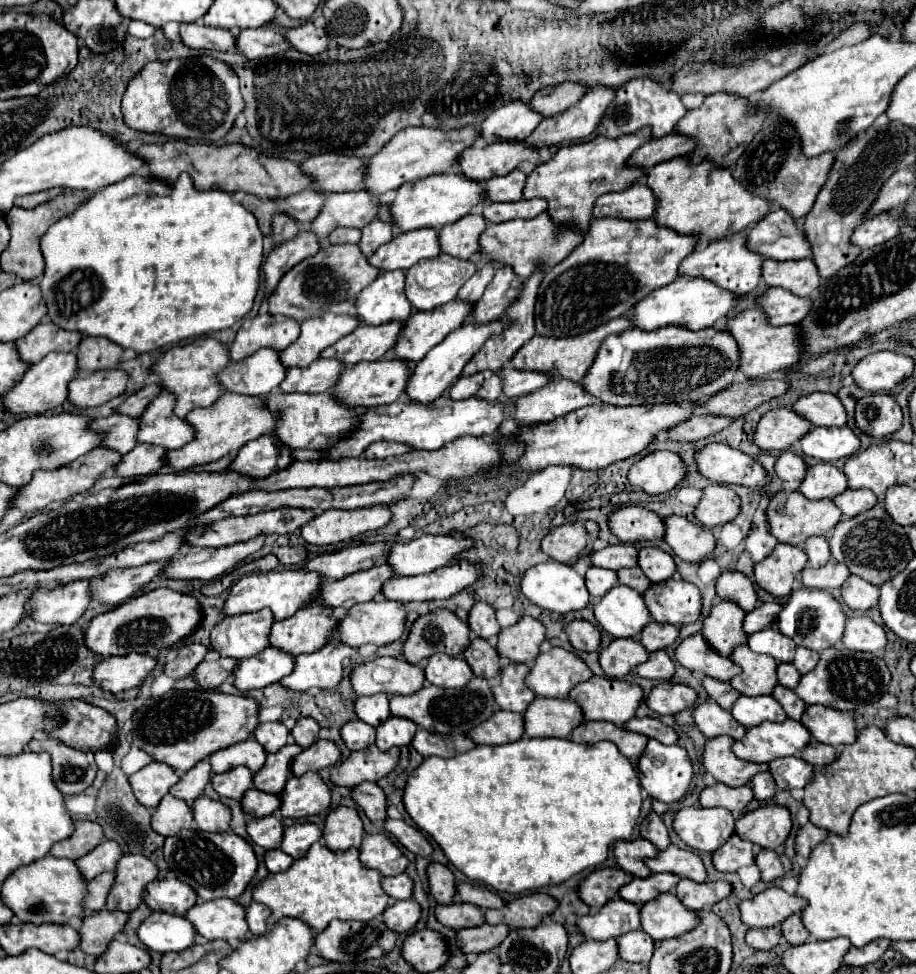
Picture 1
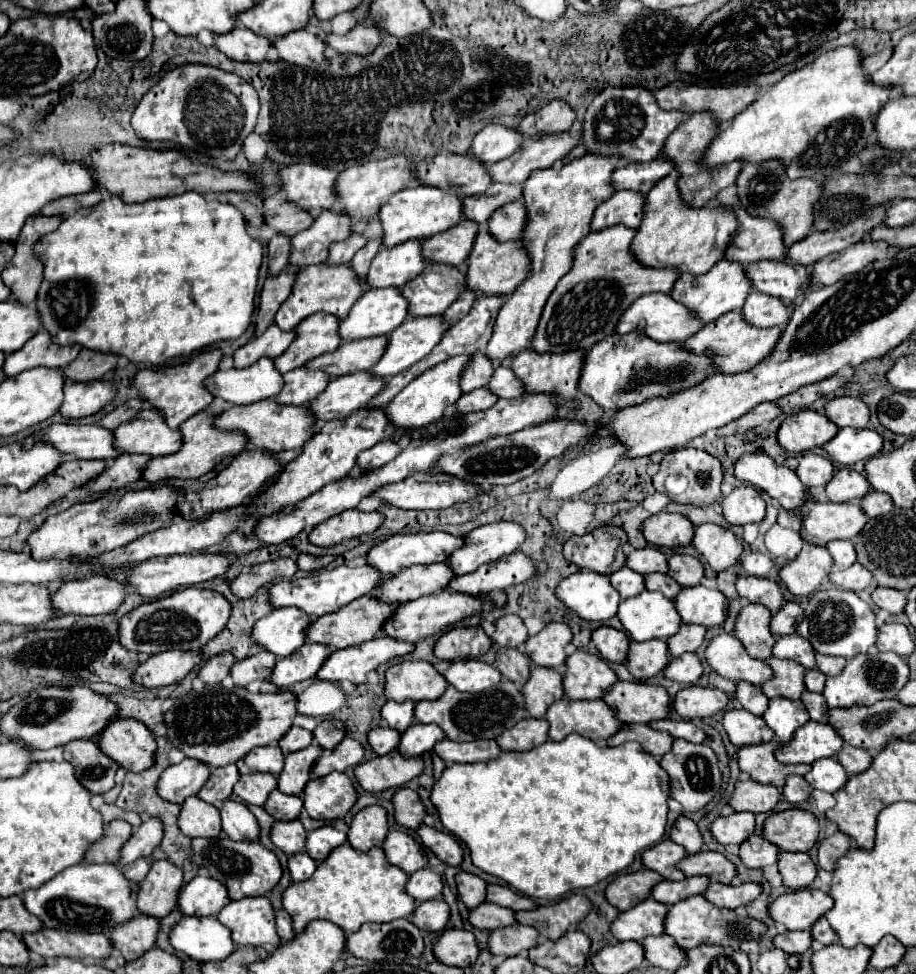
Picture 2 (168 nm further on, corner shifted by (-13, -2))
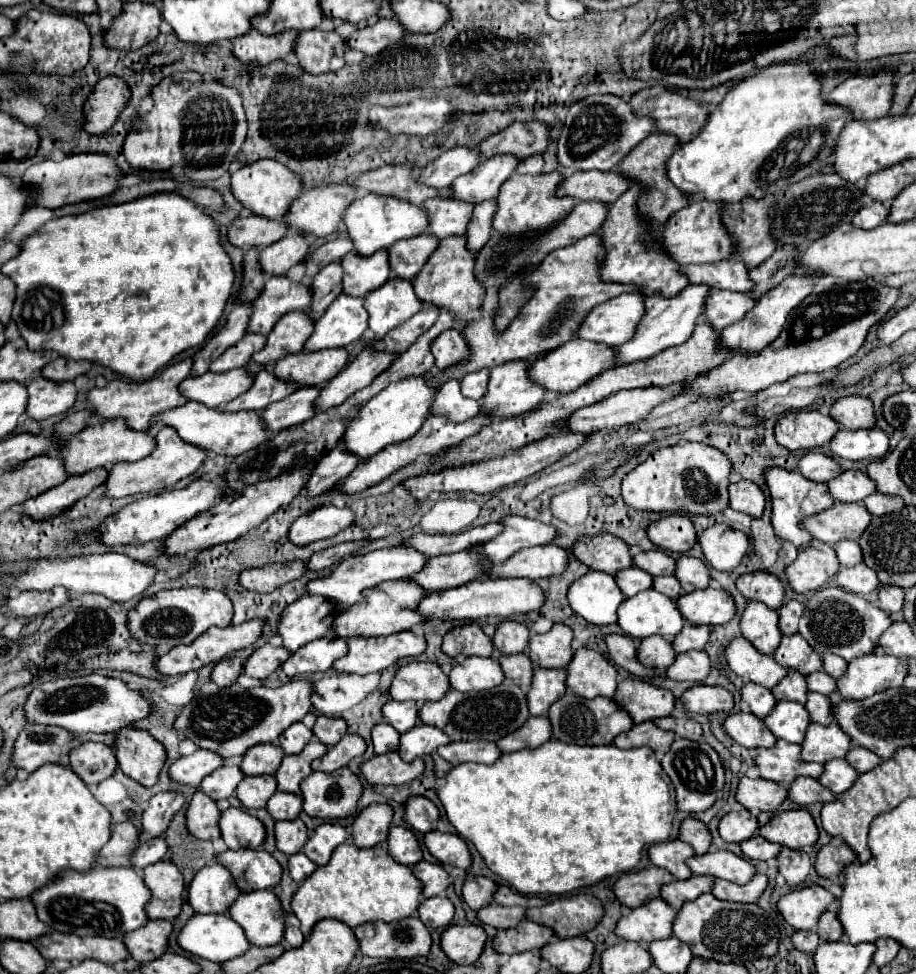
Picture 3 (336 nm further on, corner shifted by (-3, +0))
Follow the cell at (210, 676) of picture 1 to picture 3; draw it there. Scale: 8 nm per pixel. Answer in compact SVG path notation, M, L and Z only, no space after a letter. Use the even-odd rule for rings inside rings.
M265 644L257 648L245 662L243 662L243 674L251 678L267 678L273 674L285 660L289 658L289 650L285 648L275 648L271 644Z

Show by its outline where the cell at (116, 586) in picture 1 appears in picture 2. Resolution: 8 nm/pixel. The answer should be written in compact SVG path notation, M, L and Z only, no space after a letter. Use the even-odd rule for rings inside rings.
M93 576L85 582L63 582L51 590L51 606L59 614L109 614L125 598L125 584L115 578Z

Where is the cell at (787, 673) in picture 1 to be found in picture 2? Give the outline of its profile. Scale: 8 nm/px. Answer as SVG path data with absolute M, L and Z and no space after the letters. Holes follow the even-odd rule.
M809 670L805 674L805 686L809 692L823 692L825 688L825 674L821 674L819 670Z

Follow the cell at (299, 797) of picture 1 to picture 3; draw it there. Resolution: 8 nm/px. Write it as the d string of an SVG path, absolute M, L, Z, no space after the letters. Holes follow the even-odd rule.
M339 768L339 774L311 772L301 784L303 810L313 818L345 818L357 808L361 782L349 768Z

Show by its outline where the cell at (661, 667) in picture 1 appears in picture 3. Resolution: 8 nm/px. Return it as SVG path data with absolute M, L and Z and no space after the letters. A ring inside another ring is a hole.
M691 650L683 652L675 658L675 664L671 664L665 670L665 676L671 680L687 680L687 682L703 682L709 674L709 656L703 650Z

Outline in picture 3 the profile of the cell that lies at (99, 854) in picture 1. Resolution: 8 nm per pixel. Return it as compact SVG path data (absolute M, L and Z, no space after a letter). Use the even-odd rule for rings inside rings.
M161 792L149 800L149 808L141 818L139 842L145 842L151 836L163 836L173 814L185 804L185 798L177 792Z

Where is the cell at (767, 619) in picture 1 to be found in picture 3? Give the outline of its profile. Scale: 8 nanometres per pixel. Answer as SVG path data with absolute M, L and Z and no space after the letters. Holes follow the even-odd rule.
M797 600L785 602L781 606L781 610L779 610L779 630L783 634L787 634L787 636L795 634L797 632L797 622L799 622L803 610L805 610L805 606L801 602L797 602Z

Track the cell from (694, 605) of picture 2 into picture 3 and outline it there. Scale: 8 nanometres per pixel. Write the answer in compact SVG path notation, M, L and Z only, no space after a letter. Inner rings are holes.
M703 588L695 590L691 594L679 596L675 600L681 616L689 620L691 624L725 624L733 618L735 614L735 602L725 590L715 590L715 588Z

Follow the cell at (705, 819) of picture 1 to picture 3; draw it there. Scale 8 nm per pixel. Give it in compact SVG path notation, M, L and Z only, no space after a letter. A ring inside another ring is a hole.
M733 810L719 822L719 836L725 842L743 842L757 832L757 818L749 810Z

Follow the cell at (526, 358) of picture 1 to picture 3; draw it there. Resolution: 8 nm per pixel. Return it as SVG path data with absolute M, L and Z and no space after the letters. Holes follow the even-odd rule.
M511 360L491 368L483 412L513 418L535 410L545 398L545 388L529 378L529 368L527 360Z

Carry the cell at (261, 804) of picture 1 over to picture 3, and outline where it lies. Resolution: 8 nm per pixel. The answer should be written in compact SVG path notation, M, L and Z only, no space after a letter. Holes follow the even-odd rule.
M275 792L267 802L267 812L275 820L295 820L301 812L301 796L287 794L287 792Z

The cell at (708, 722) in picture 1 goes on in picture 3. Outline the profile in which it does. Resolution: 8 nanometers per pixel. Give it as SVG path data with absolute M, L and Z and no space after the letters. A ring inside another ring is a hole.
M751 712L729 714L723 722L723 728L737 744L745 748L771 748L777 742L777 738L769 732L763 720L759 720Z

